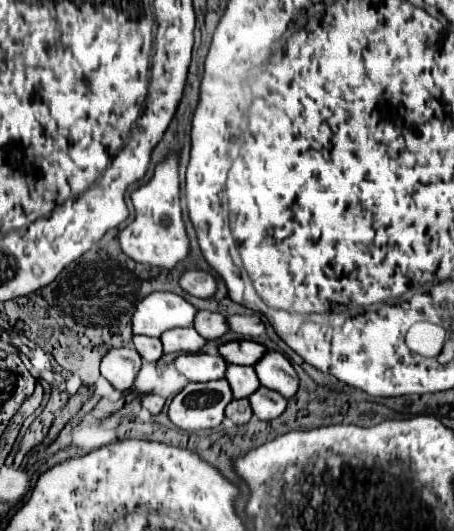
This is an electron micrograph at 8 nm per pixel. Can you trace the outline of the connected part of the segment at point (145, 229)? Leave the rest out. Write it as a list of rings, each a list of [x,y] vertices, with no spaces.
[[[168,152],[168,156],[156,164],[152,178],[140,188],[136,188],[130,194],[130,198],[132,198],[136,216],[126,228],[118,232],[118,242],[122,252],[134,262],[172,270],[178,262],[182,262],[190,254],[190,240],[184,228],[182,208],[180,208],[178,154]]]

